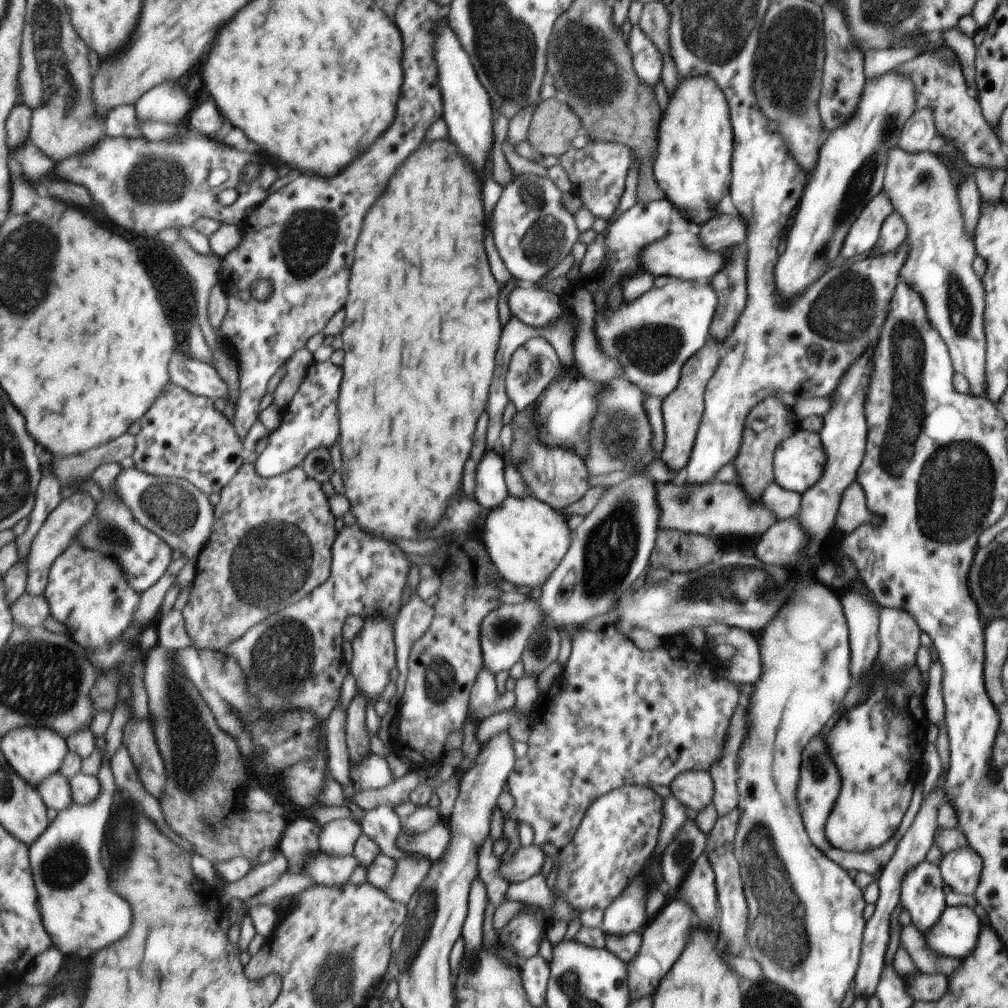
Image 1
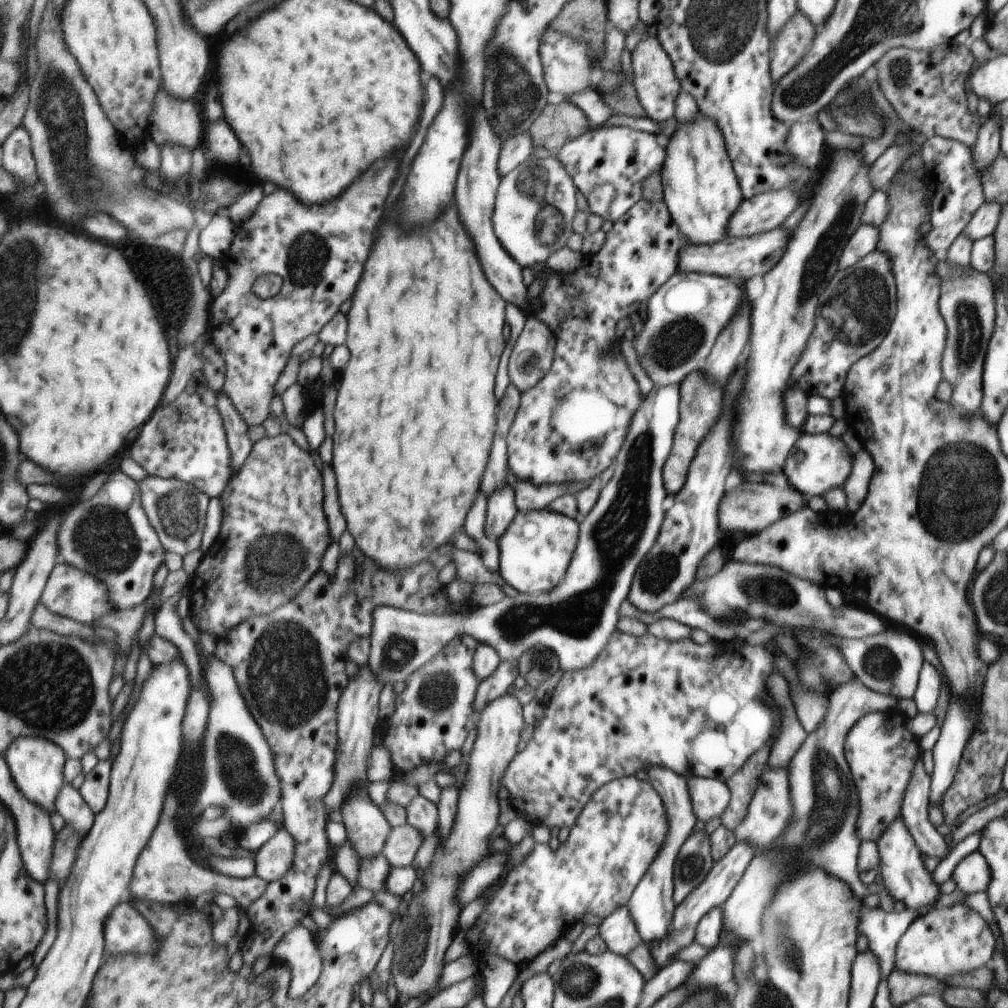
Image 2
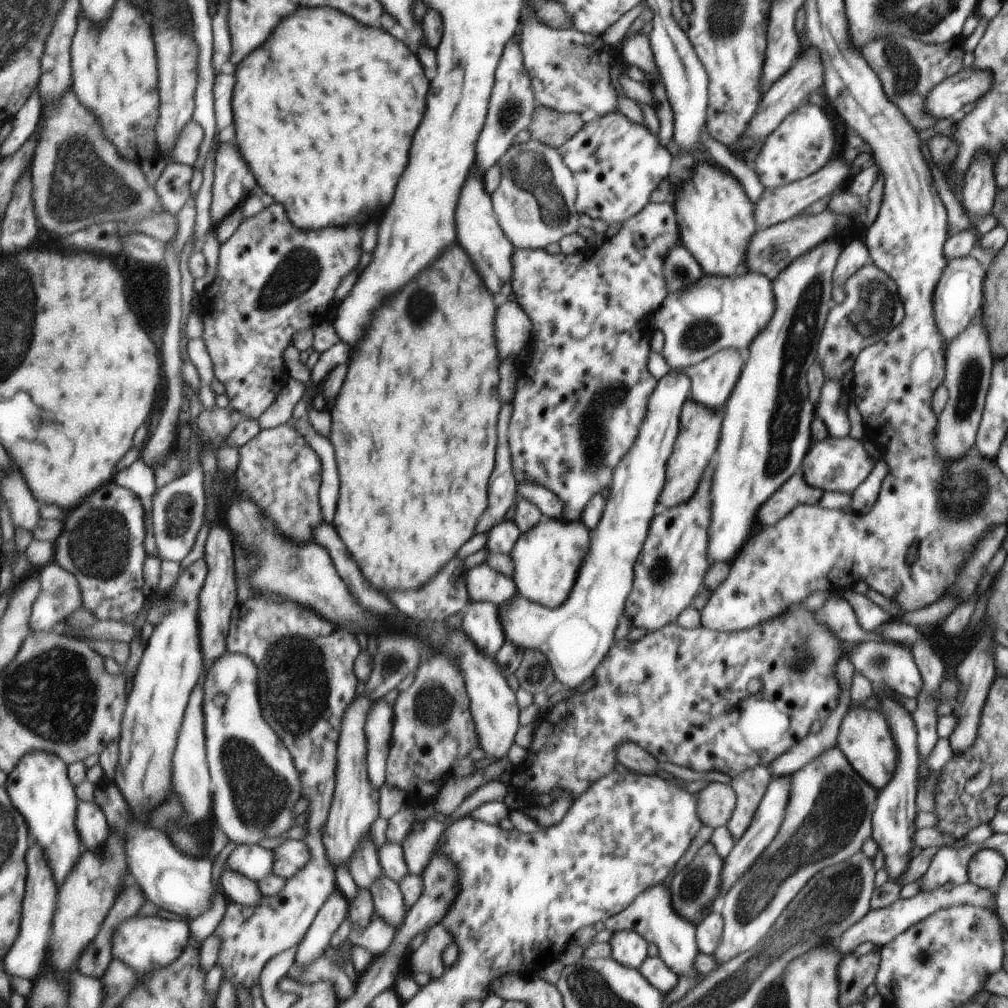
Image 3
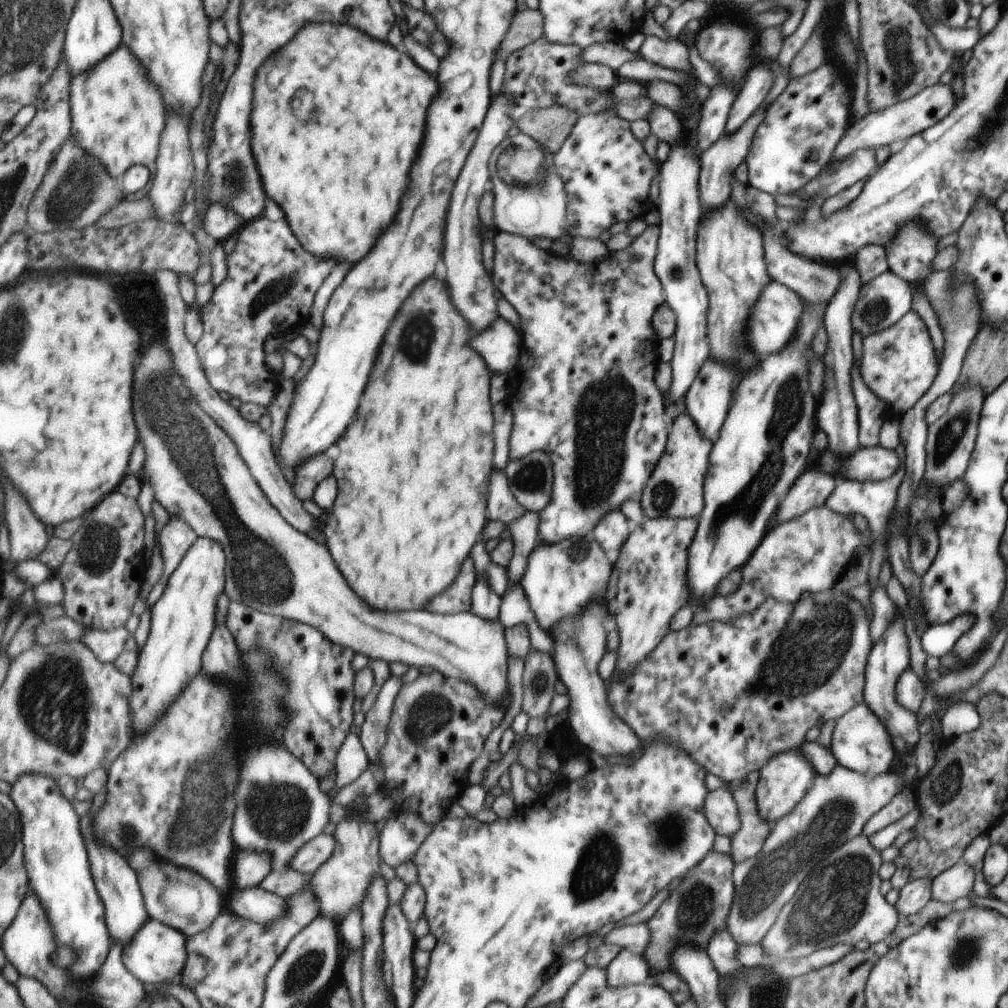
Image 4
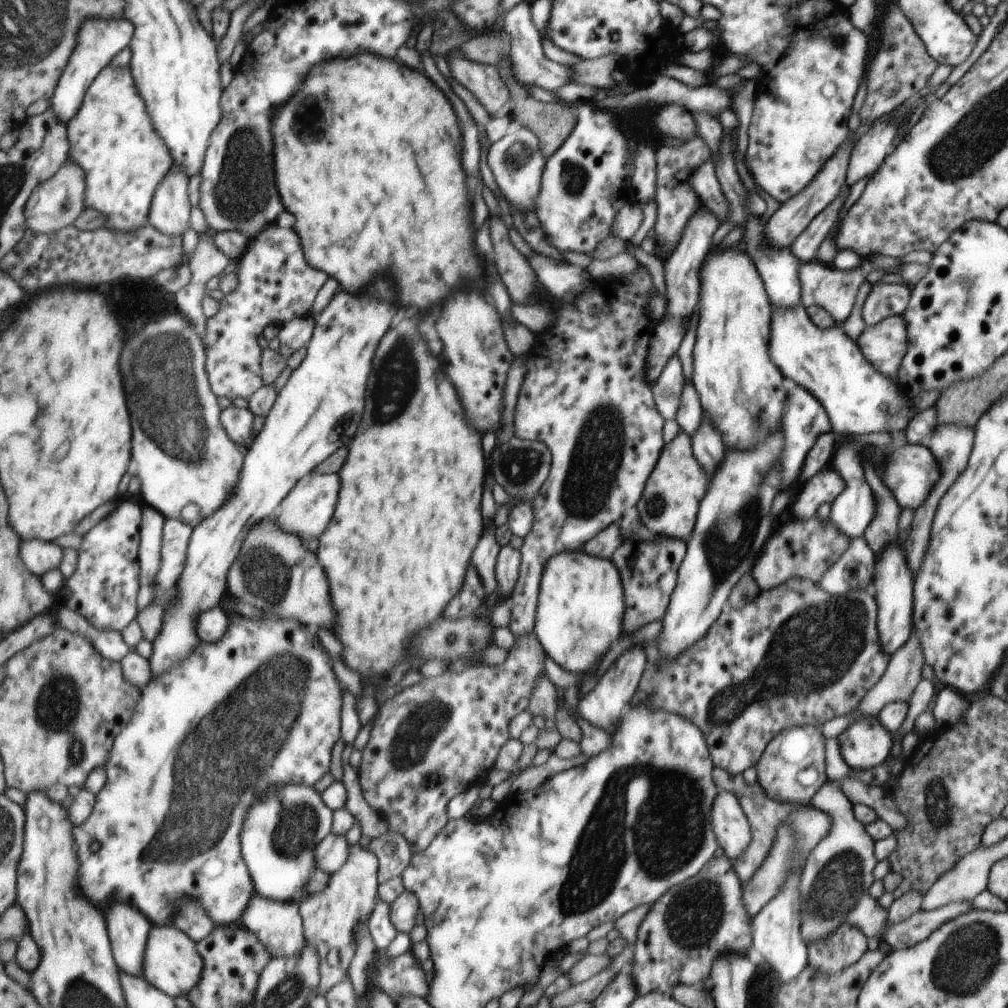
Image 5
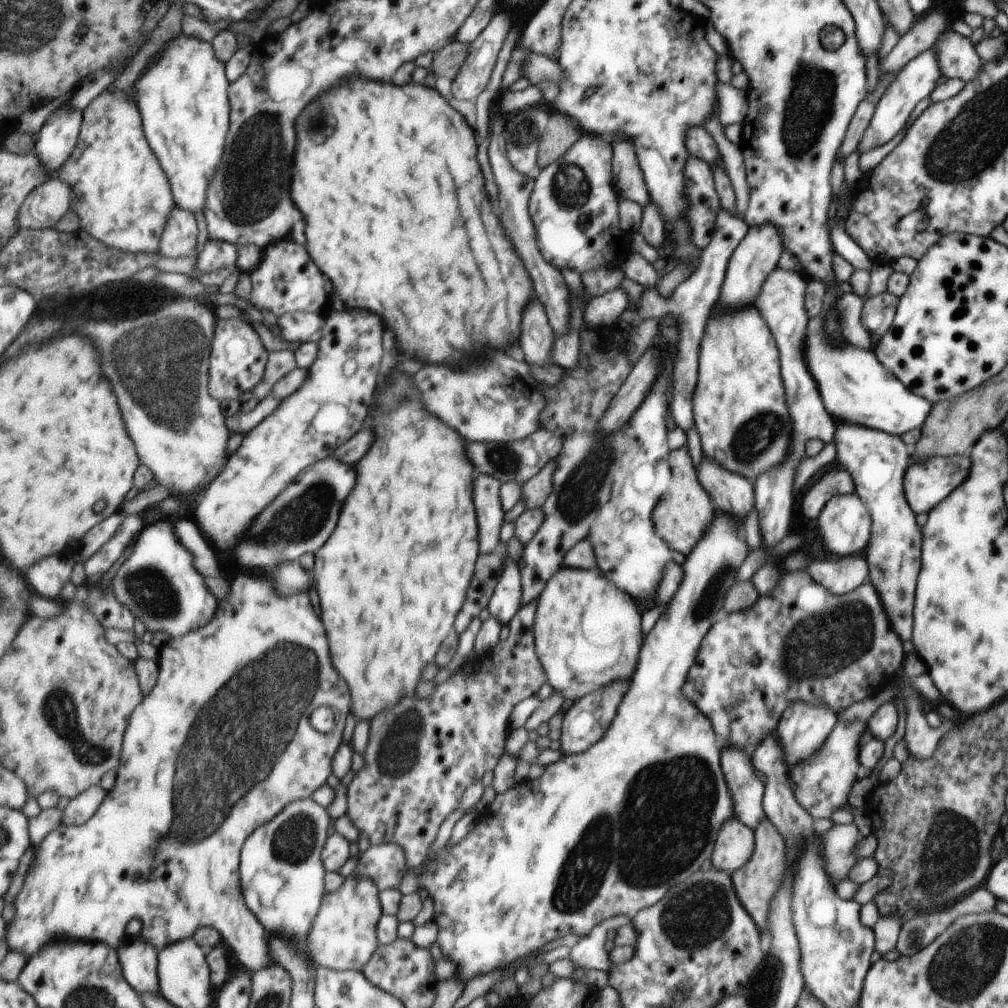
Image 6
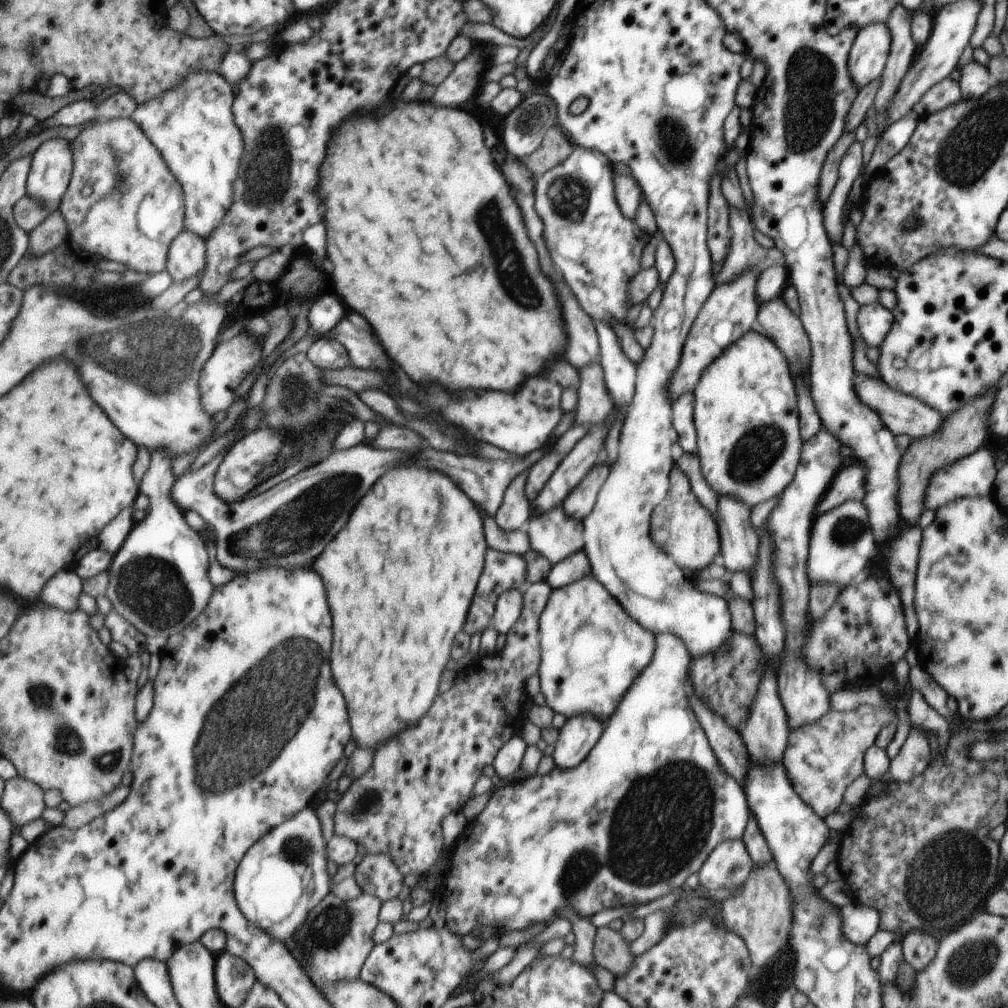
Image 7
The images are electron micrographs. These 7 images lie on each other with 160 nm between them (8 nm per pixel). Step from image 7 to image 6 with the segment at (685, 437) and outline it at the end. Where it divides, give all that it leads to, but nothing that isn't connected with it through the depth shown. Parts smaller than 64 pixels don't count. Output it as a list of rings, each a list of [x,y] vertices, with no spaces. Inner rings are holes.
[[[719,210],[717,212],[717,218],[715,218],[715,224],[713,224],[711,240],[705,246],[705,250],[701,252],[701,262],[699,262],[697,270],[691,274],[691,278],[687,278],[685,282],[677,284],[677,288],[673,290],[673,294],[669,298],[660,297],[655,284],[649,286],[649,288],[643,288],[637,304],[629,303],[629,306],[626,306],[619,316],[621,320],[624,320],[630,326],[639,324],[645,318],[661,318],[663,314],[671,314],[675,318],[675,322],[679,326],[681,360],[677,360],[677,378],[673,380],[674,397],[672,398],[672,403],[669,405],[669,415],[672,416],[674,426],[681,428],[685,434],[688,428],[694,426],[692,392],[695,386],[695,378],[697,378],[697,350],[699,350],[699,340],[701,340],[703,328],[707,324],[709,308],[717,300],[717,294],[719,294],[719,286],[723,282],[723,274],[725,274],[727,260],[733,254],[735,246],[745,236],[748,227],[746,222],[741,222],[739,218],[733,218],[729,212]]]

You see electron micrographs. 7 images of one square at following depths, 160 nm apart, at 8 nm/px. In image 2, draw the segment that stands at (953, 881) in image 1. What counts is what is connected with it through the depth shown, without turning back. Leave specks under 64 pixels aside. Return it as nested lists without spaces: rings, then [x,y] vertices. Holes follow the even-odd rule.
[[[978,850],[970,852],[955,866],[951,878],[963,894],[985,892],[991,880],[989,864]]]

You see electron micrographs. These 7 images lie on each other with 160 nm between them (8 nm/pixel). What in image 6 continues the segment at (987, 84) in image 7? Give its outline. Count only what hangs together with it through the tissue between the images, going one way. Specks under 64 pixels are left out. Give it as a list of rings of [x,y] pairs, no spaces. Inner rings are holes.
[[[947,27],[930,46],[940,70],[947,79],[971,80],[982,65],[974,46],[967,37]]]

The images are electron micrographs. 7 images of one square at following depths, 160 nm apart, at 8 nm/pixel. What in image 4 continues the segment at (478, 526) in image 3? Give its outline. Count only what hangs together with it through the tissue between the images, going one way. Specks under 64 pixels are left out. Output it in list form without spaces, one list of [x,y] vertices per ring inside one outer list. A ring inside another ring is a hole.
[[[493,470],[491,480],[489,480],[489,488],[487,488],[487,508],[485,508],[487,520],[508,525],[524,512],[524,508],[516,501],[510,491],[504,470]]]

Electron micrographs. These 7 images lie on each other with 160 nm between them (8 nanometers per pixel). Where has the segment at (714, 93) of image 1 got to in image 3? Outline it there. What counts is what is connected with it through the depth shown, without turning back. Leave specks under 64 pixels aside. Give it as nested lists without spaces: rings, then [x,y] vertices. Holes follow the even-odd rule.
[[[701,162],[701,164],[697,164],[697,176],[695,176],[695,182],[691,182],[689,180],[689,184],[683,184],[681,186],[683,188],[683,192],[679,190],[677,194],[677,200],[675,200],[675,216],[677,216],[677,226],[679,226],[679,232],[683,234],[683,238],[681,240],[685,240],[685,244],[689,244],[689,252],[693,252],[693,256],[697,256],[697,260],[701,260],[701,268],[705,268],[705,272],[707,274],[721,274],[721,276],[729,276],[729,274],[743,274],[745,272],[745,268],[741,266],[743,264],[743,252],[745,252],[745,244],[747,244],[747,236],[751,236],[753,232],[755,232],[755,226],[753,226],[753,214],[751,214],[751,210],[754,210],[754,206],[751,201],[748,200],[743,187],[739,184],[739,181],[733,176],[730,175],[727,171],[720,166],[718,167],[715,162],[711,164],[711,162]]]

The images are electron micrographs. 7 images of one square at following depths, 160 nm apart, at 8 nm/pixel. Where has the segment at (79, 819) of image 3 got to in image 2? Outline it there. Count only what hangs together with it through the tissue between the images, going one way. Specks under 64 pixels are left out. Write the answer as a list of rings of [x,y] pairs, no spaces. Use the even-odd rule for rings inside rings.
[[[68,782],[64,784],[63,791],[56,800],[56,812],[60,813],[65,824],[83,838],[95,824],[95,812],[91,810],[79,790],[73,788]]]

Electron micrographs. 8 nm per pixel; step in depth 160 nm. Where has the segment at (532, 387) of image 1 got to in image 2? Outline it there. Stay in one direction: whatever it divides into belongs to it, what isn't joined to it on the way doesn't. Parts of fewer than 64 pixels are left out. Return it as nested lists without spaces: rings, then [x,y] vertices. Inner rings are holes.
[[[535,317],[525,318],[523,328],[508,358],[510,383],[520,392],[535,386],[550,369],[554,355],[554,334]],[[517,479],[512,491],[514,503],[519,511],[539,510],[547,508],[548,504],[563,495],[576,496],[577,492],[589,484],[566,483],[535,483],[529,479]]]

